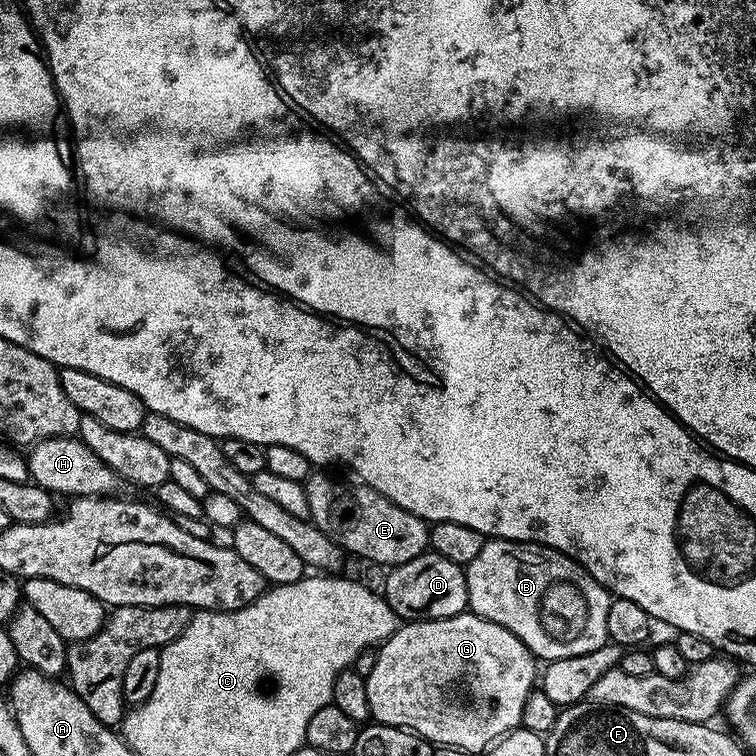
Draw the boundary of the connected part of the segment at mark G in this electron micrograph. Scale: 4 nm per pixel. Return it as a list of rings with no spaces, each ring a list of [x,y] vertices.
[[[465,610],[459,612],[457,616],[442,618],[441,620],[413,620],[401,623],[400,629],[394,635],[389,636],[383,644],[379,645],[376,654],[376,661],[373,662],[372,669],[366,672],[366,698],[370,698],[371,719],[377,724],[406,728],[409,732],[415,732],[417,736],[421,736],[423,740],[427,740],[433,746],[460,748],[465,754],[483,753],[485,748],[491,748],[500,737],[521,727],[523,707],[526,706],[528,696],[531,695],[538,684],[538,660],[537,657],[533,656],[532,651],[517,636],[510,634],[510,630],[506,630],[486,618],[477,616],[471,610]]]

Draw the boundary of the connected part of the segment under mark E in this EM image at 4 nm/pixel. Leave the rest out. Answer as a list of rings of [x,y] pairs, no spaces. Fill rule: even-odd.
[[[319,474],[309,476],[304,489],[306,498],[310,501],[311,523],[327,534],[335,544],[339,544],[345,553],[352,555],[353,552],[354,555],[361,556],[364,560],[373,560],[376,564],[395,566],[402,562],[410,562],[410,558],[418,558],[422,553],[429,551],[429,525],[421,516],[410,514],[410,510],[390,502],[390,498],[378,494],[373,488],[359,487],[355,488],[352,484],[331,484],[330,481],[323,480]]]

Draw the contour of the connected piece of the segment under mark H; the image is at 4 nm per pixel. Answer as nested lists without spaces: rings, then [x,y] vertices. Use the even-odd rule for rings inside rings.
[[[59,436],[41,440],[27,453],[26,459],[31,483],[53,494],[61,492],[67,498],[111,496],[122,484],[116,472],[110,470],[110,466],[106,466],[106,462],[102,462],[102,458],[98,458],[98,454],[94,454],[94,450],[90,450],[79,438]]]

